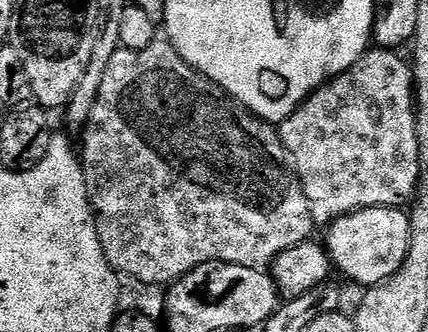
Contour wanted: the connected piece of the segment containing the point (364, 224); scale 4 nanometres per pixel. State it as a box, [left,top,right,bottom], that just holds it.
[325,207,411,286]

